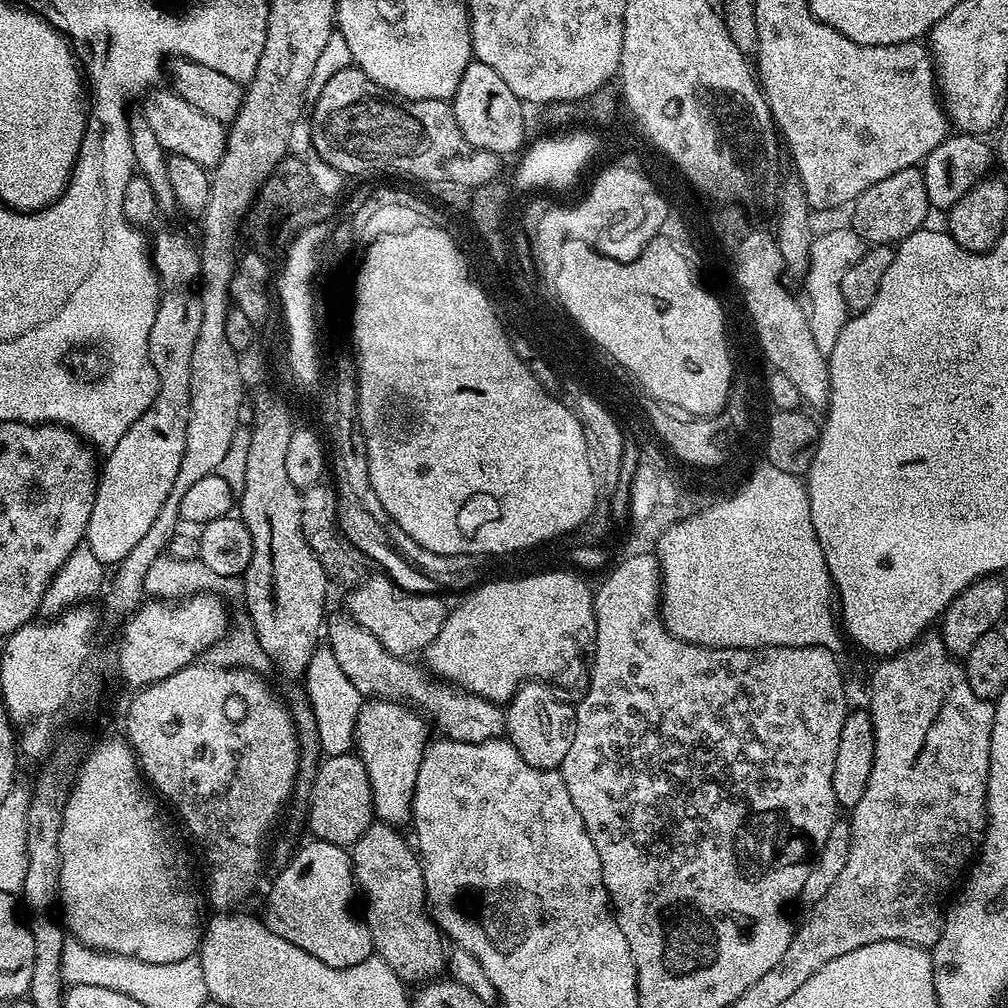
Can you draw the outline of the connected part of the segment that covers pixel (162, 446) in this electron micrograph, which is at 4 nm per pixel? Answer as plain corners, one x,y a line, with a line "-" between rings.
160,232
156,236
156,252
154,248
154,267
160,283
167,291
160,297
160,305
154,314
154,326
150,326
150,362
154,362
154,370
158,374
158,390
152,406
136,419
135,422
118,438
118,446
107,453
105,462
98,472
96,481
96,497
94,510
90,510
86,547
105,566
119,564
138,541
146,535
146,530
162,510
162,502
170,494
170,486
174,486
174,474
178,474
178,466
182,462
182,450
186,446
186,422
190,422
190,358
194,354
194,341
198,338
198,326
202,326
202,306
194,302
194,296
184,287
195,281
200,274
200,249
192,244
180,232

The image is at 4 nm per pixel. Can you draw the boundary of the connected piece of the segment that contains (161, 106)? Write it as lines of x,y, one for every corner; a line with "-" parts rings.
160,86
149,89
144,95
140,111
148,120
155,137
165,153
178,157
189,158
193,162
213,168
221,160
225,152
227,129
218,120
206,116
192,104
186,102
171,89
160,89

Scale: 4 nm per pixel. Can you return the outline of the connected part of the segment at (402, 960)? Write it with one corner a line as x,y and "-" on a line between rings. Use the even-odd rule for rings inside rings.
374,822
352,845
352,875
355,885
364,890
366,914
373,951
406,984
421,984
437,977
447,965
446,940
426,907
424,867
413,845
404,840
393,825

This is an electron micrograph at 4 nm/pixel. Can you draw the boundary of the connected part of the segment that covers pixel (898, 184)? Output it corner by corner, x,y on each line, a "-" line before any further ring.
919,167
900,170
890,178
884,178
863,192
853,201
854,216
851,227
865,243
893,245
905,240
910,234
925,225
930,205
923,181
923,171

